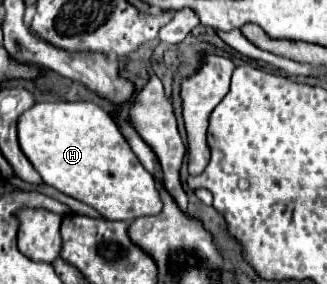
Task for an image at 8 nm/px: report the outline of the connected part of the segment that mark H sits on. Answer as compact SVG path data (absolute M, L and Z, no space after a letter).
M38 102L34 104L34 108L20 114L16 126L18 144L24 156L32 162L34 170L42 176L42 180L62 194L92 206L106 220L132 222L138 216L154 216L162 210L160 196L154 188L154 178L144 170L110 114L94 102Z

